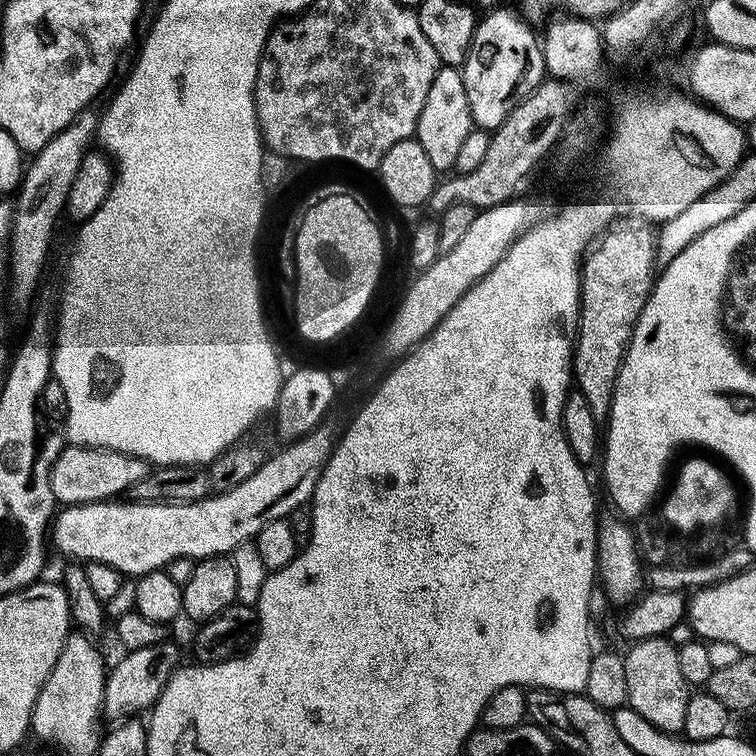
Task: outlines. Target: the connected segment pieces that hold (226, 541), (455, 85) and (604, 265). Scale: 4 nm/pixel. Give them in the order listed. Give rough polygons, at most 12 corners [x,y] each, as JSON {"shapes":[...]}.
{"shapes":[[[327,426],[193,504],[73,504],[50,544],[139,578],[231,553],[311,501]],[[441,66],[414,139],[437,173],[473,127],[461,69]],[[613,223],[583,257],[575,391],[610,414],[658,275],[653,225]]]}

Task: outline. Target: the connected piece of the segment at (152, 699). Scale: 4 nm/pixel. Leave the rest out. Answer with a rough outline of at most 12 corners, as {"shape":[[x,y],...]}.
{"shape":[[179,646],[125,651],[102,711],[120,722],[156,705],[182,664]]}

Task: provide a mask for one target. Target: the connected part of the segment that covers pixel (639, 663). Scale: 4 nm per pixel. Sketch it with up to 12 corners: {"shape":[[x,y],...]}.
{"shape":[[667,637],[622,656],[627,706],[683,733],[690,685]]}

